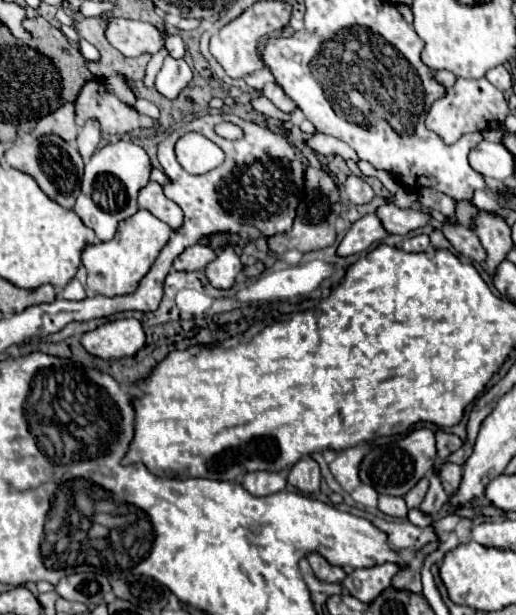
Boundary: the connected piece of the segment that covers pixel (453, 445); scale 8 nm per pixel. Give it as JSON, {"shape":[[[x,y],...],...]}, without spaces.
{"shape":[[[437,431],[435,437],[437,437],[437,451],[439,451],[439,459],[449,457],[453,451],[457,451],[457,449],[463,445],[463,441],[461,441],[457,435],[453,435],[453,433]]]}

